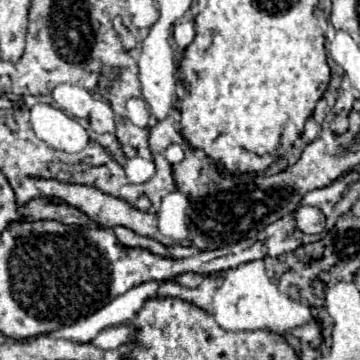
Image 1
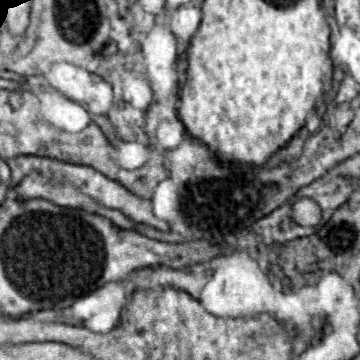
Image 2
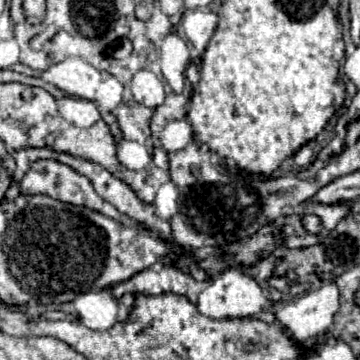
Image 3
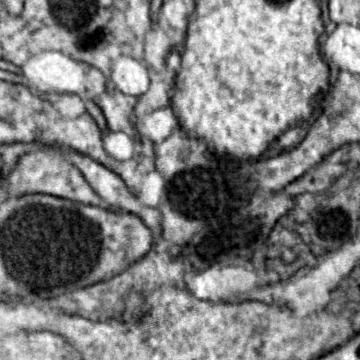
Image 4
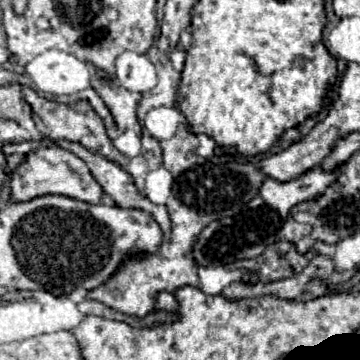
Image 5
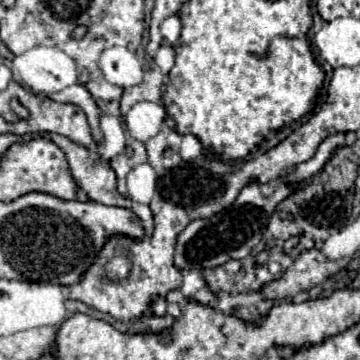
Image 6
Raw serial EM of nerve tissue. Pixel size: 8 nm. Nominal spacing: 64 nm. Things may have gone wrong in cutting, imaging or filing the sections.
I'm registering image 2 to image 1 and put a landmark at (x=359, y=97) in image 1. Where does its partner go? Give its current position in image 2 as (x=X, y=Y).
(x=359, y=91)

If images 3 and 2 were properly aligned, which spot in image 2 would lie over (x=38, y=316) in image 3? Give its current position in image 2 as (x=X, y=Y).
(x=40, y=322)

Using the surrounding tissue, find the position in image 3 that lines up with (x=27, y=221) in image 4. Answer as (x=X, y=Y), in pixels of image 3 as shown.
(x=34, y=225)

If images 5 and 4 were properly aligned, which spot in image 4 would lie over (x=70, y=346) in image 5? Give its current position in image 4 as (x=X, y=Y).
(x=55, y=346)

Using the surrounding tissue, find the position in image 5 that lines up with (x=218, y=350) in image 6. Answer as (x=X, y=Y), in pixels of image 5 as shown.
(x=235, y=352)

